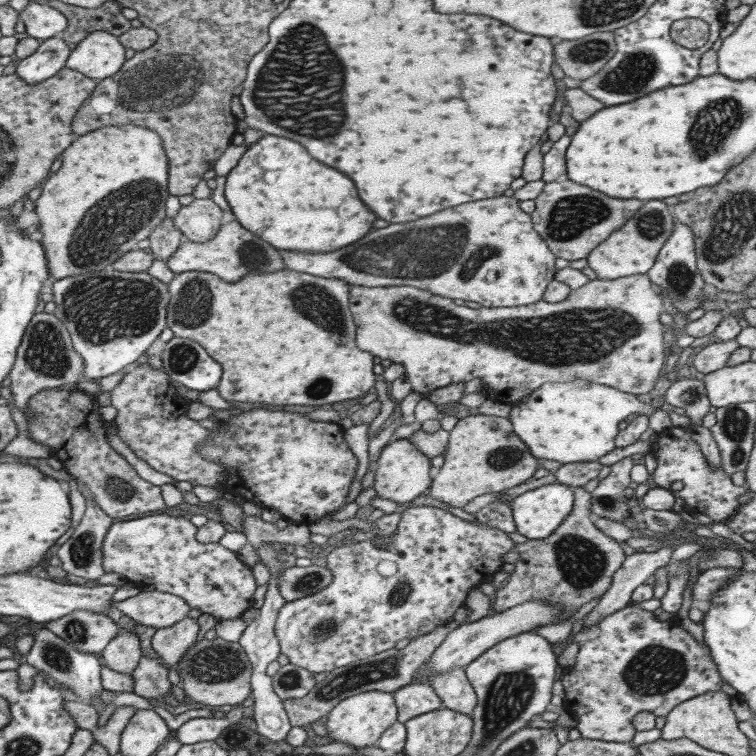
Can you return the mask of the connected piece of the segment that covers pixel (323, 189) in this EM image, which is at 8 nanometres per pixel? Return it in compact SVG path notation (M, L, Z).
M263 134L226 176L224 198L235 221L277 250L331 252L353 244L373 229L375 214L365 212L353 182L315 162L303 146L287 138Z

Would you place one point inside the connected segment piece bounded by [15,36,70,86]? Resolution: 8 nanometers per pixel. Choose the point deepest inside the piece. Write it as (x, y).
(49, 58)

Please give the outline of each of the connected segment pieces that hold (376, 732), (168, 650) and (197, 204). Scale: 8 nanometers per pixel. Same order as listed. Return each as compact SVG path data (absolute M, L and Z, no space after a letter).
M369 690L340 700L326 716L325 730L332 742L343 742L355 748L376 746L377 739L396 720L396 706L393 693Z
M187 615L171 627L156 629L151 646L157 653L160 664L164 668L170 666L176 670L180 658L194 644L197 632L199 632L197 620L192 620Z
M210 197L194 199L186 206L180 206L172 222L183 239L204 242L217 234L221 226L221 212Z

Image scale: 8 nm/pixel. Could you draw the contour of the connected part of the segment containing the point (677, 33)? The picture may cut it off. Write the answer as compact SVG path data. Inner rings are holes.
M697 18L679 19L671 24L669 36L678 48L699 49L708 42L709 26Z

